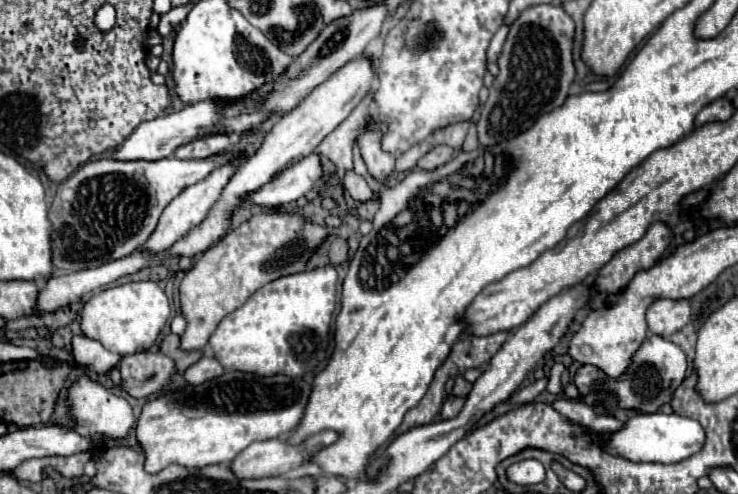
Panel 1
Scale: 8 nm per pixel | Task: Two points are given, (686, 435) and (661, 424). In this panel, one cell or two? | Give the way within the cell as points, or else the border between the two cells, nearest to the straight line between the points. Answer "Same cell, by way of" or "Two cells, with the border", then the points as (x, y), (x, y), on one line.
Same cell, by way of (674, 434)

